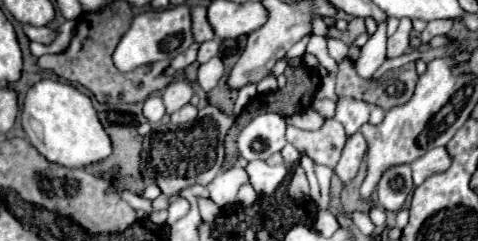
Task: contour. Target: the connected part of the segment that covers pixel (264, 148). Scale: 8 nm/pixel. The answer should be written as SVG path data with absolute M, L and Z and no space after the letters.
M264 113L254 117L238 137L238 151L244 159L268 159L270 155L282 151L286 145L286 121L278 113Z

